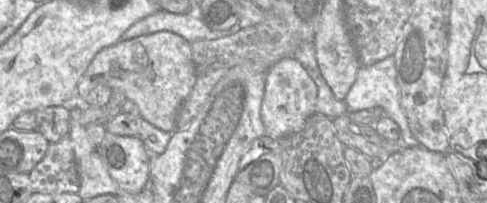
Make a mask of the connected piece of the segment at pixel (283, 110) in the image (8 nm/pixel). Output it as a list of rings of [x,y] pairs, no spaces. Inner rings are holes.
[[[286,57],[272,65],[266,73],[265,93],[261,117],[266,134],[280,140],[301,131],[315,112],[317,86],[306,69],[295,57]]]

